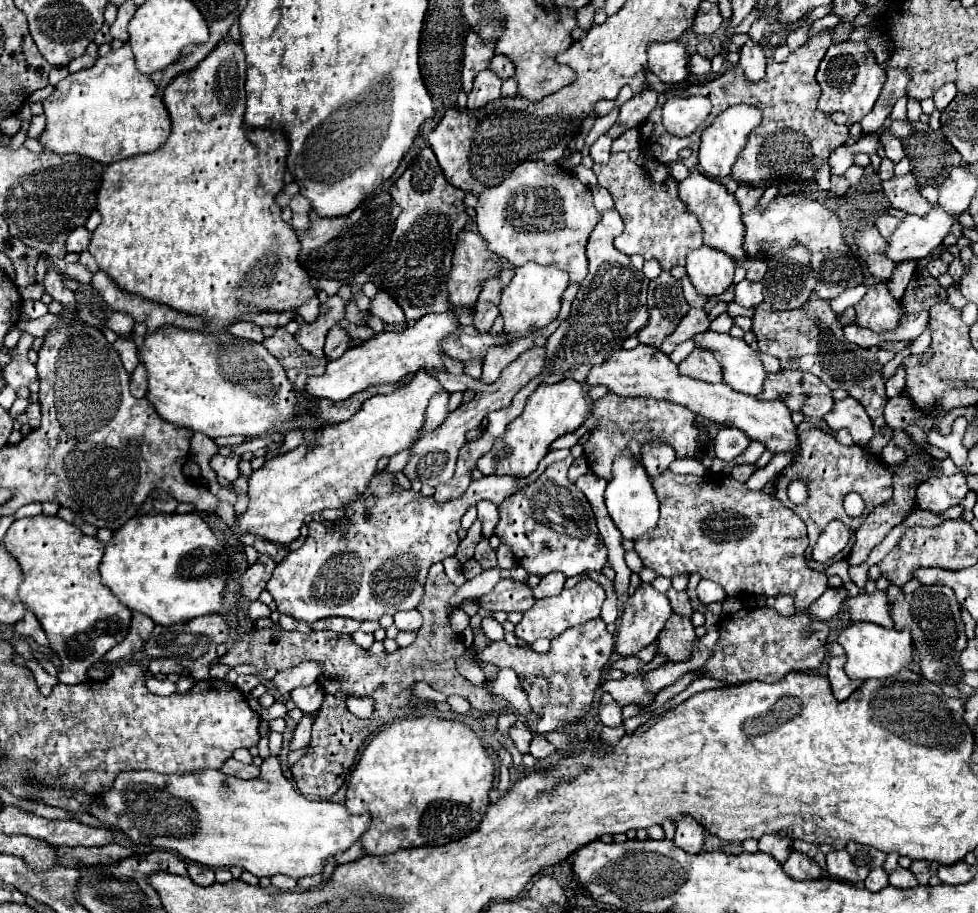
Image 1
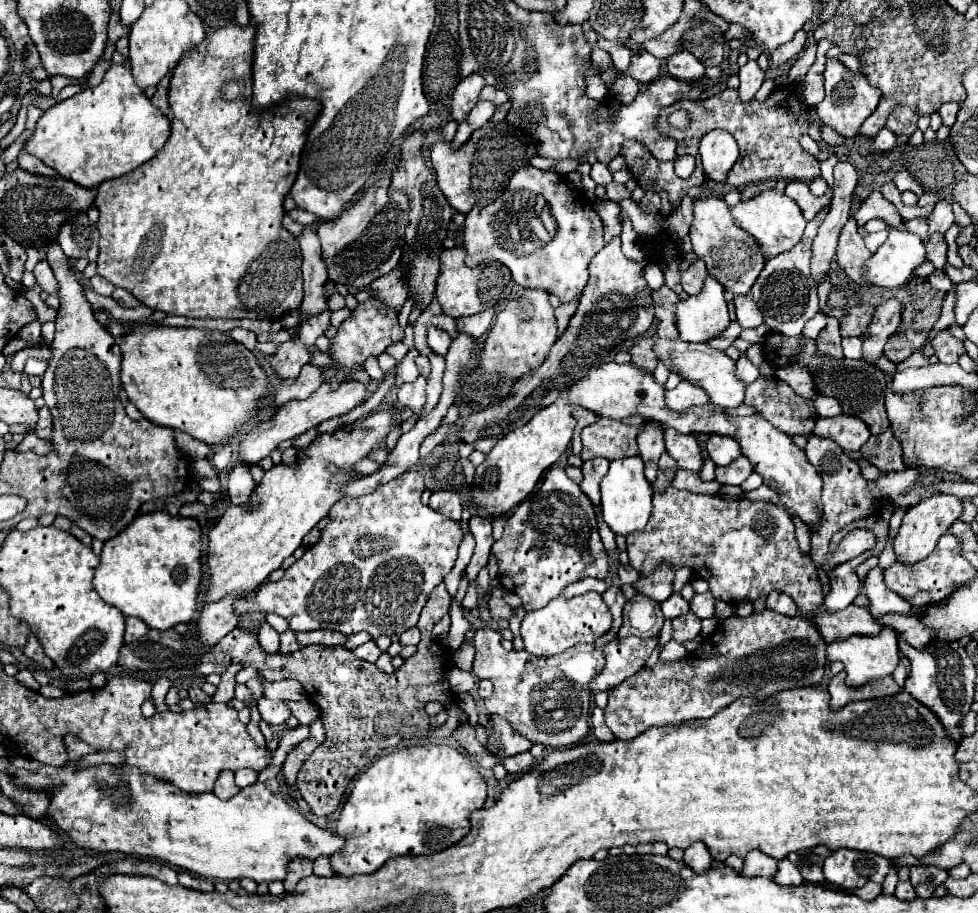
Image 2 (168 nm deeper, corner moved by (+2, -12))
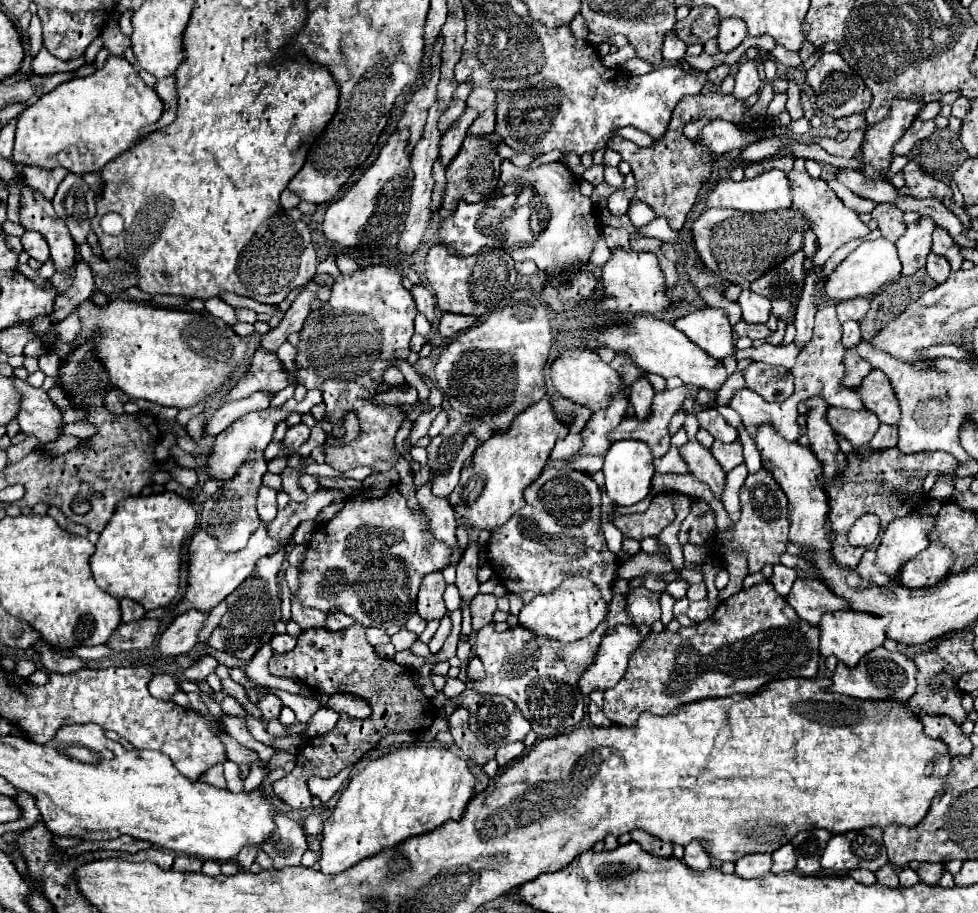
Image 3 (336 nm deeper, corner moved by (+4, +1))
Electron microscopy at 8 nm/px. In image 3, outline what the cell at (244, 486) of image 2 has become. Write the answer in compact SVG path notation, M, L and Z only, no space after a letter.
M261 484L257 494L257 512L263 522L271 522L277 514L277 492L265 484Z

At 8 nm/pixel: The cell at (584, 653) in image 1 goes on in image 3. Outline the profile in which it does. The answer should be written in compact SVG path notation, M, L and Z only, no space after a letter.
M611 588L611 592L613 592L613 600L609 604L609 618L595 632L591 632L587 638L571 642L571 644L559 644L555 640L543 640L541 636L531 636L531 632L527 632L521 626L509 628L505 632L495 632L493 622L483 626L475 634L473 652L483 662L485 670L487 670L487 676L483 680L475 682L475 690L483 692L483 694L501 694L501 696L511 698L517 704L517 708L521 710L521 714L525 716L525 720L531 724L533 732L539 734L541 738L555 736L555 734L565 734L565 732L573 730L583 720L583 714L585 714L585 700L583 700L585 696L579 690L581 674L593 664L593 660L597 656L597 650L599 650L599 644L601 644L601 638L607 632L607 628L615 626L615 624L621 624L621 622L631 624L629 616L623 614L623 600L625 598L619 592L615 592L613 588Z

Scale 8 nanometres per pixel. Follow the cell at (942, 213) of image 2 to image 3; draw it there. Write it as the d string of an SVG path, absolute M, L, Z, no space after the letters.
M921 216L919 222L909 224L905 234L895 242L899 260L903 264L901 274L915 274L925 266L925 260L931 252L931 232L935 230L935 222L931 216Z

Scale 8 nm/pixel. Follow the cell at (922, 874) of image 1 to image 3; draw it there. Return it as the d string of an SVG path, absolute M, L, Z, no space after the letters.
M923 862L923 864L919 866L917 874L919 874L919 880L921 880L921 882L925 882L925 884L937 884L939 878L941 878L941 874L943 874L943 870L945 870L943 864Z

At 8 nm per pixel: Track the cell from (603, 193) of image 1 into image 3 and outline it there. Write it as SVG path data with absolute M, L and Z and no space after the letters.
M605 226L603 228L603 238L607 242L609 248L613 248L615 244L629 244L629 234L625 228L611 228L611 226Z

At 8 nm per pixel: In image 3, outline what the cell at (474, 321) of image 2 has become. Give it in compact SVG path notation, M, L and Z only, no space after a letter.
M445 312L445 314L441 316L441 320L439 320L437 330L439 330L439 334L441 334L441 336L451 338L451 336L455 336L455 334L459 334L459 332L463 332L463 330L467 330L467 328L475 326L477 322L479 322L479 318L477 318L477 316Z

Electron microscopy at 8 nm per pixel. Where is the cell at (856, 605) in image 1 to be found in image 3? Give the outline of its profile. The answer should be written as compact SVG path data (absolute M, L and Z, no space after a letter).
M797 578L787 602L795 608L795 612L807 620L813 626L819 626L821 616L827 612L839 612L839 610L851 610L845 598L833 594L821 580L809 580L809 578Z

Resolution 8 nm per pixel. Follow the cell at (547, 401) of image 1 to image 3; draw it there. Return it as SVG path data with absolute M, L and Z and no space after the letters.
M543 396L539 402L521 412L509 430L493 434L489 440L485 440L475 450L471 466L461 470L461 480L449 494L449 502L455 508L459 522L467 522L471 528L487 530L505 524L519 508L523 508L523 490L541 474L557 438L567 434L569 424L555 416L549 396Z

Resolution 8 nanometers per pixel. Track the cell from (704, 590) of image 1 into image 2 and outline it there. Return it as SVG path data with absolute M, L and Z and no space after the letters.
M695 593L693 599L689 601L689 607L699 619L707 619L715 615L715 599L711 593Z

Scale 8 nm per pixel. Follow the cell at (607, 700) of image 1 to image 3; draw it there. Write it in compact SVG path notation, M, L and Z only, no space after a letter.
M589 702L589 720L591 720L595 726L611 726L611 724L613 724L595 702Z

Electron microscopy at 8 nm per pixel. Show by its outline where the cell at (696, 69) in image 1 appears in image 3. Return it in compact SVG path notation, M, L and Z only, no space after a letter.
M669 32L665 36L665 42L663 42L663 60L665 62L681 62L685 58L685 50L687 50L687 44L679 40L675 32Z

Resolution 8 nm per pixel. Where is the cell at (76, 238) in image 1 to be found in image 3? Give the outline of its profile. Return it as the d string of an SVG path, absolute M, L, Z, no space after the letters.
M67 174L57 188L53 208L59 218L65 220L75 244L85 244L91 232L91 218L95 216L95 192L89 190L81 176Z

